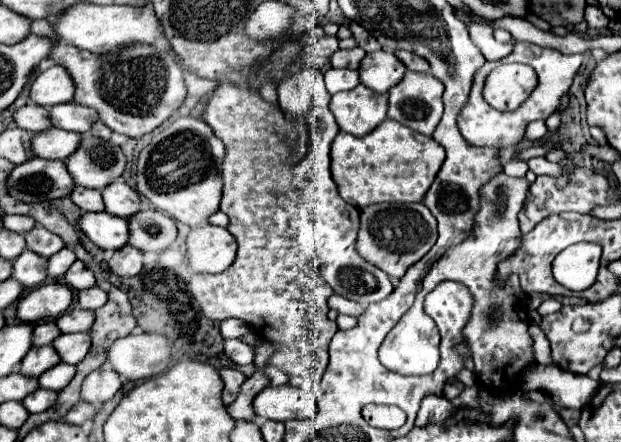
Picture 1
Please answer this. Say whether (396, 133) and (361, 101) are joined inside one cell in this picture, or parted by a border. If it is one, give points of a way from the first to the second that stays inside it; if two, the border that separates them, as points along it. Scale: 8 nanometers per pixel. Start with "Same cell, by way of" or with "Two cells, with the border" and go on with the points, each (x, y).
Two cells, with the border (341, 131), (347, 132), (348, 134), (352, 134), (352, 136), (364, 137), (366, 136), (366, 134), (372, 132), (374, 128), (377, 128), (380, 124)

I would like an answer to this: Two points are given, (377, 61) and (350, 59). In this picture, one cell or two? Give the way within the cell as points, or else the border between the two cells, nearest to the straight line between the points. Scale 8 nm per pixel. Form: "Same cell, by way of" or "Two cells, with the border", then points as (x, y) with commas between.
Two cells, with the border (357, 70), (359, 68), (360, 62), (364, 59), (364, 56), (366, 56), (367, 53)

